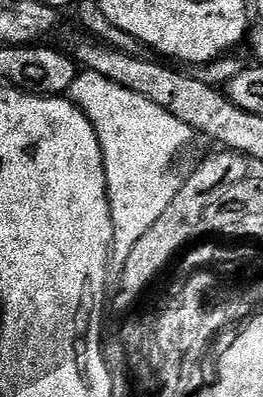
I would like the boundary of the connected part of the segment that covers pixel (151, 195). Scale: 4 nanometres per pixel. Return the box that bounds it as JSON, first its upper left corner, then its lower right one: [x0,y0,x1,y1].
[69,71,193,266]

